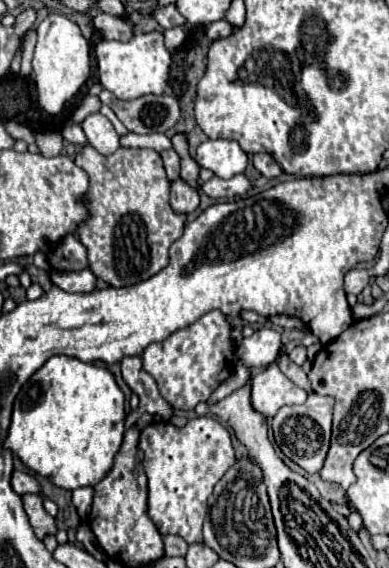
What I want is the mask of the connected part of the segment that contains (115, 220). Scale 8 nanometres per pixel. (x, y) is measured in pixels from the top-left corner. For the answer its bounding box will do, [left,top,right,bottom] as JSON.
[75,145,187,287]

